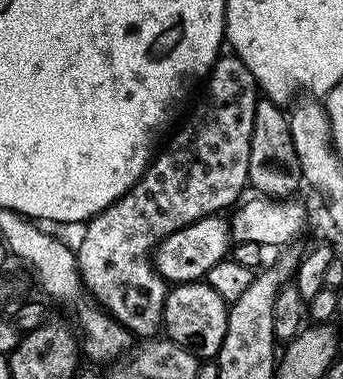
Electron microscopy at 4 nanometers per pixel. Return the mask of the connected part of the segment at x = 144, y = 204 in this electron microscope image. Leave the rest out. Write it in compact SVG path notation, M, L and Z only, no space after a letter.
M225 54L218 58L213 64L213 69L209 71L208 77L204 81L203 89L204 88L205 93L202 94L201 101L198 102L197 109L193 112L193 117L182 126L181 133L179 133L158 156L156 153L156 155L150 159L149 167L145 169L144 174L142 174L117 201L107 205L102 212L98 212L92 220L84 225L85 233L81 236L81 245L76 245L75 248L77 253L77 269L81 275L82 282L85 283L86 292L88 292L90 297L92 297L96 303L100 304L106 312L110 312L127 331L133 333L134 337L137 338L156 337L158 333L162 331L165 323L165 298L169 294L170 285L157 273L157 269L150 263L151 253L161 241L167 239L175 230L179 230L183 226L187 226L191 222L195 222L204 216L221 214L226 210L232 209L234 205L242 199L243 193L241 193L241 191L243 191L244 188L246 190L249 184L248 162L251 157L252 126L255 122L256 104L259 99L257 79L253 77L251 70L247 70L245 63L243 63L236 54Z

